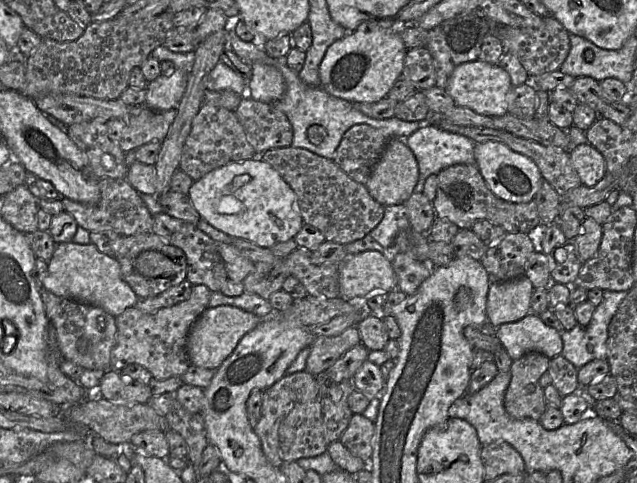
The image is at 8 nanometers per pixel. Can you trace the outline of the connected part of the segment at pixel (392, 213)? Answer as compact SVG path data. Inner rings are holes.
M404 204L385 206L384 216L380 223L369 233L381 246L384 247L387 253L391 255L392 245L394 244L395 237L402 231L411 228L407 210Z

